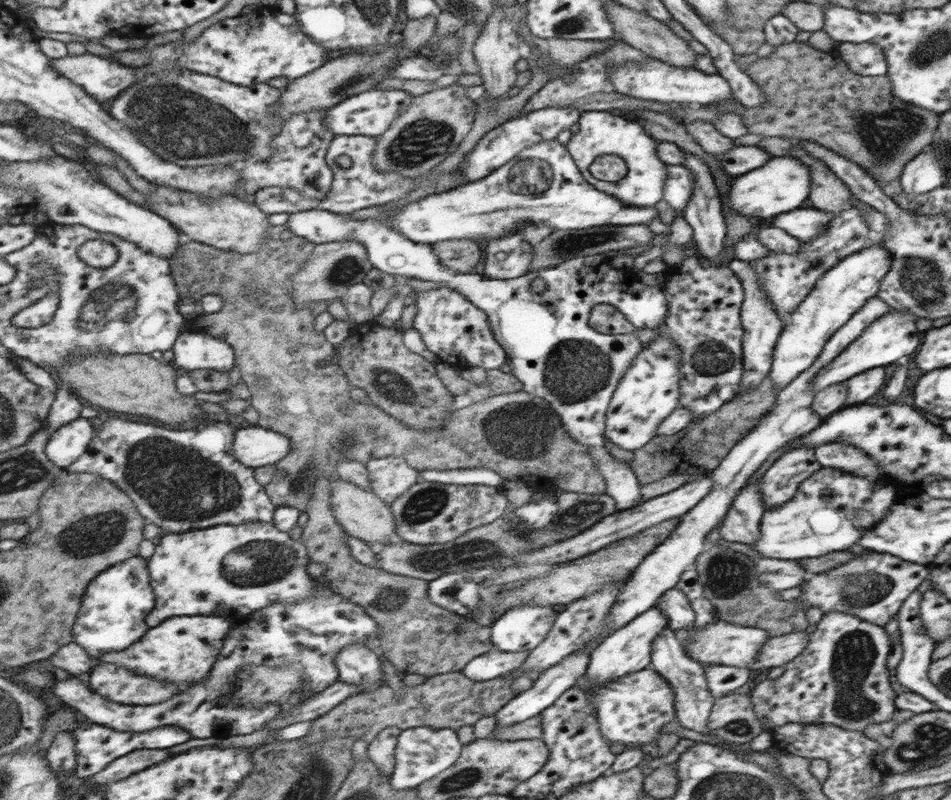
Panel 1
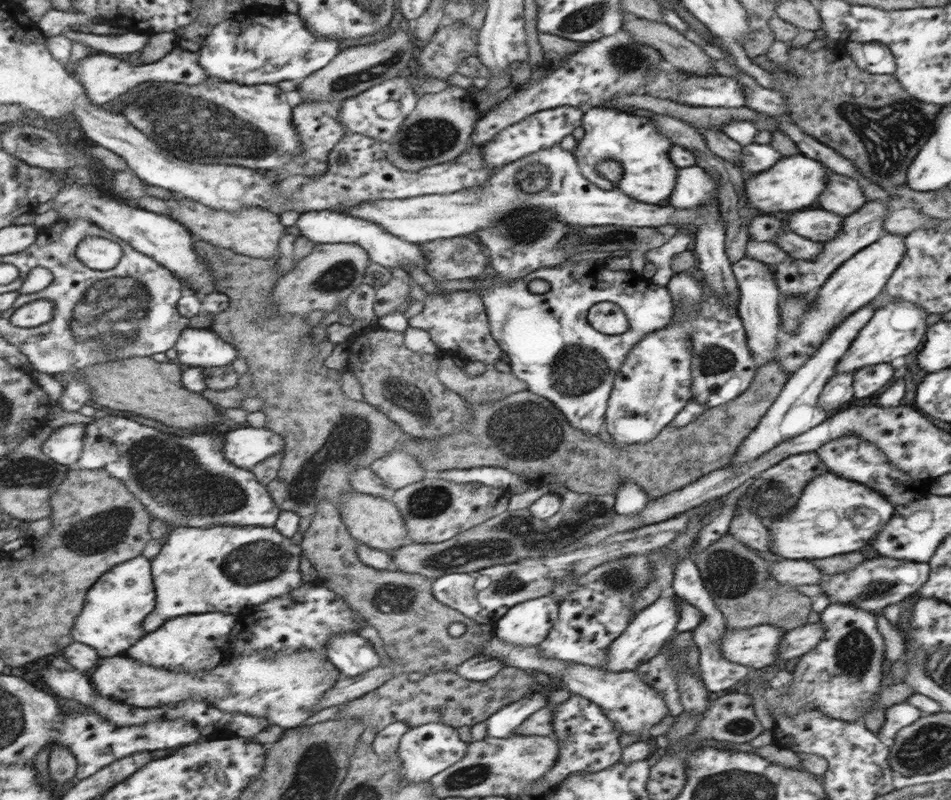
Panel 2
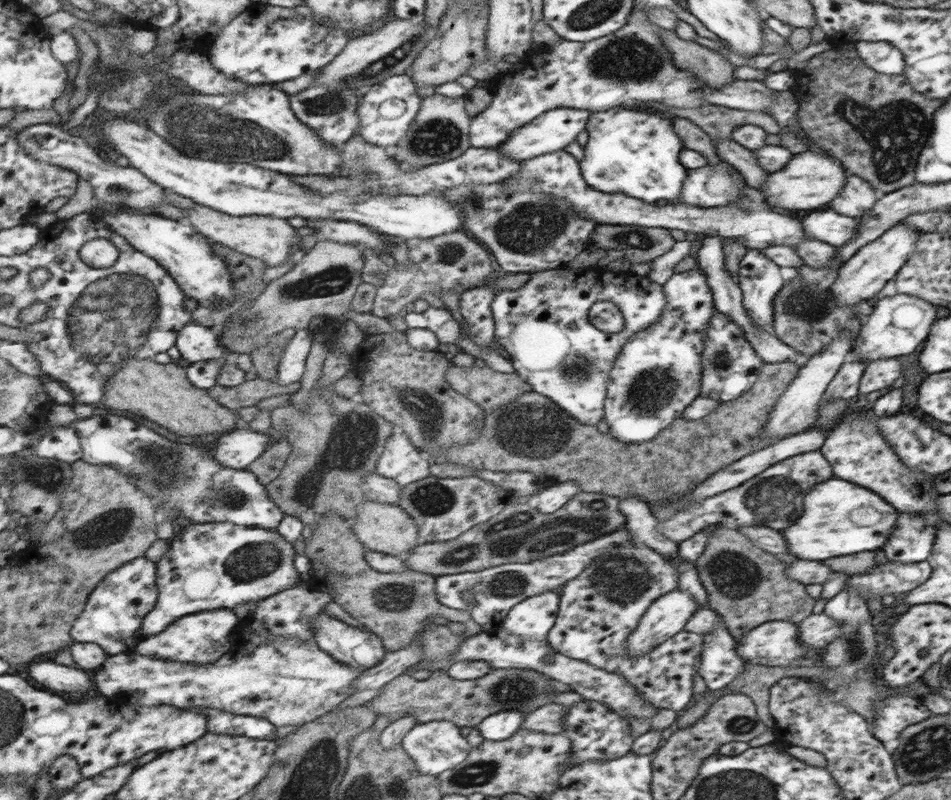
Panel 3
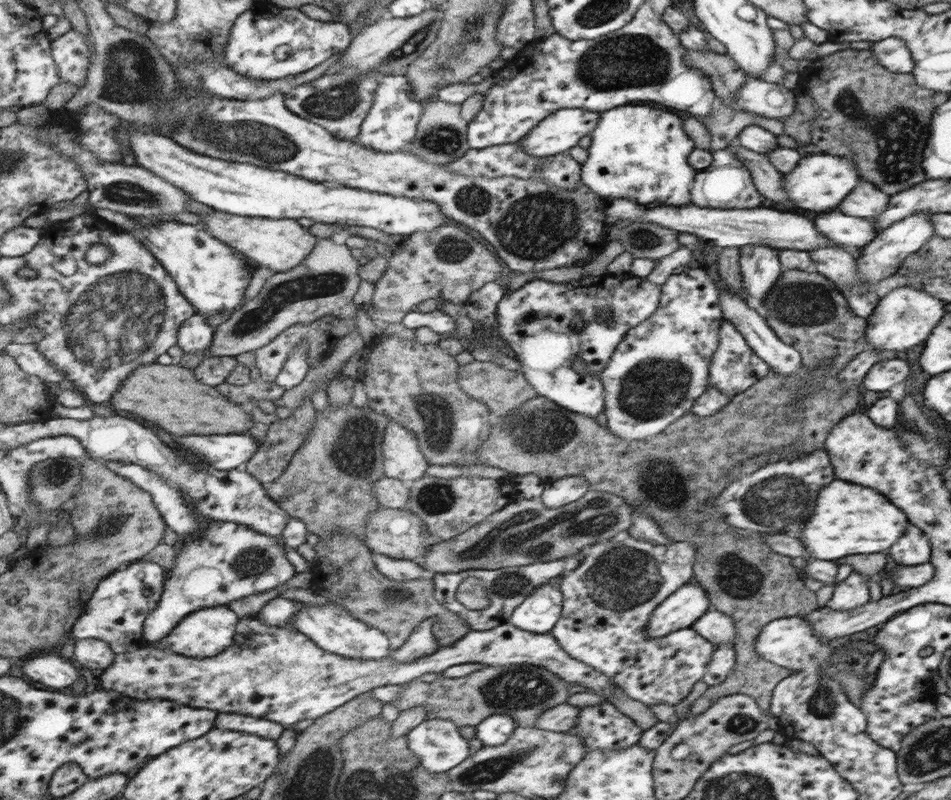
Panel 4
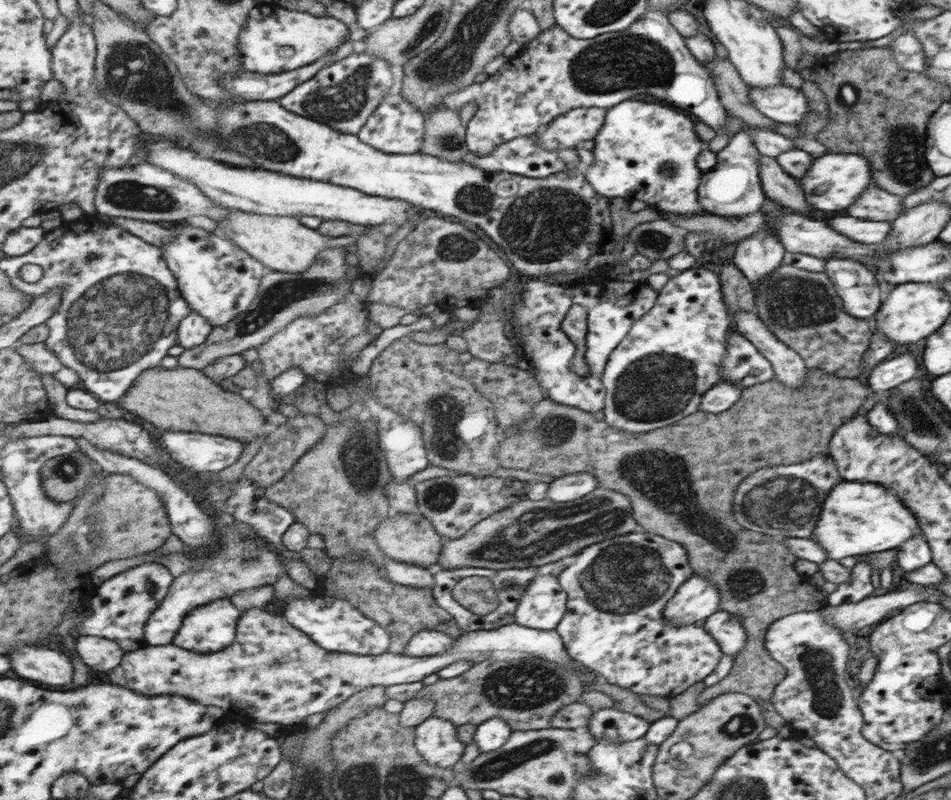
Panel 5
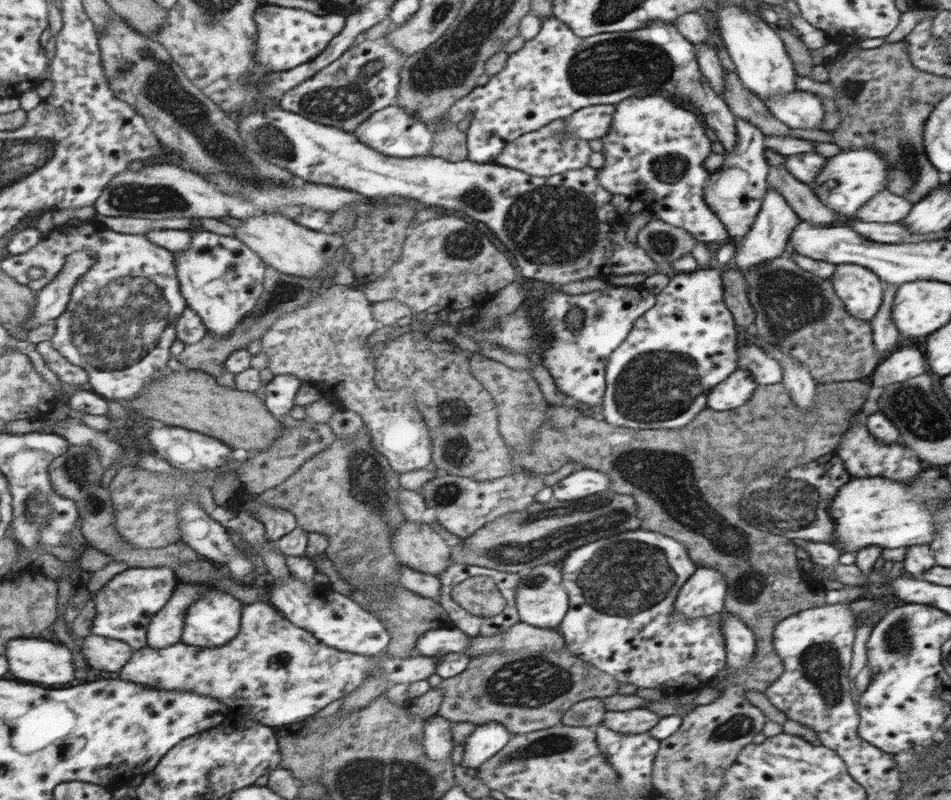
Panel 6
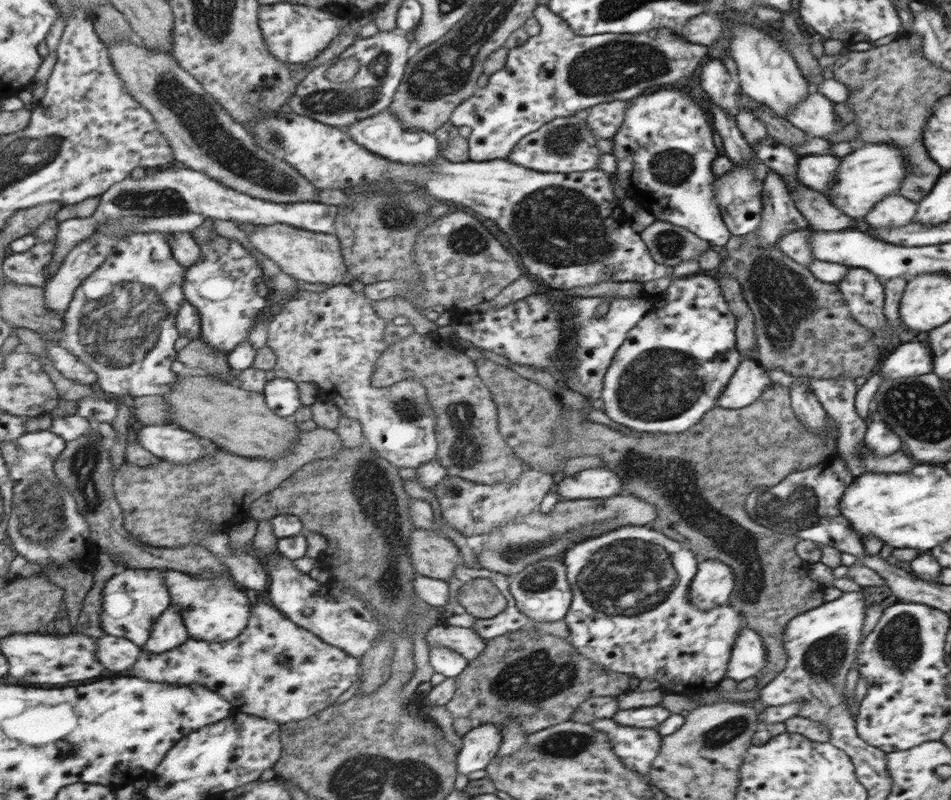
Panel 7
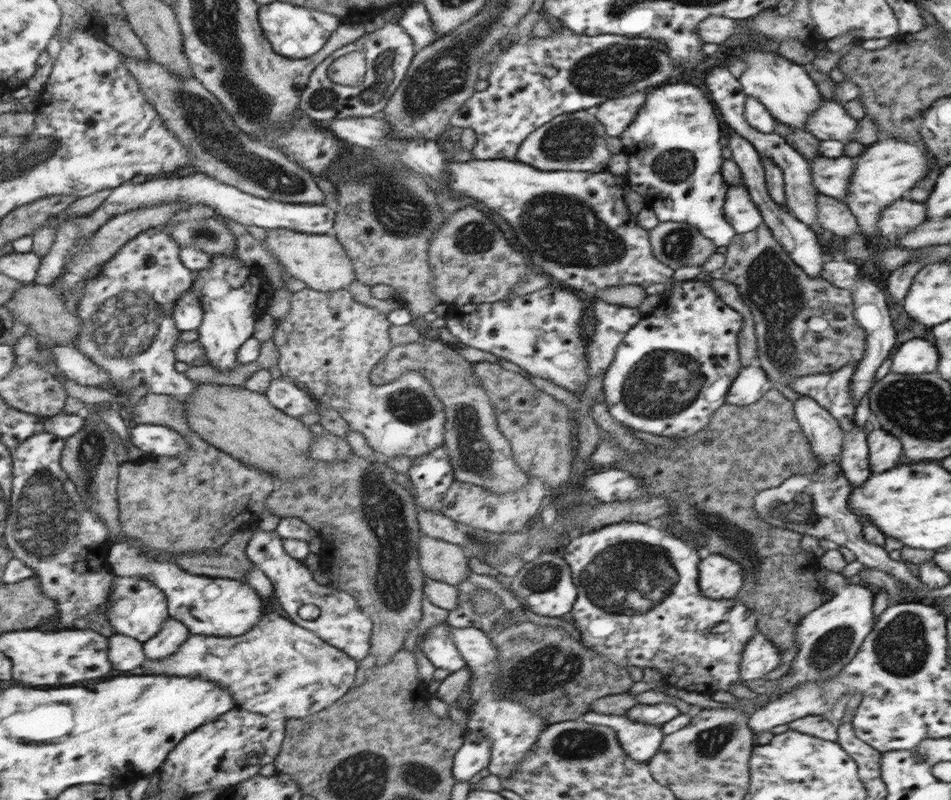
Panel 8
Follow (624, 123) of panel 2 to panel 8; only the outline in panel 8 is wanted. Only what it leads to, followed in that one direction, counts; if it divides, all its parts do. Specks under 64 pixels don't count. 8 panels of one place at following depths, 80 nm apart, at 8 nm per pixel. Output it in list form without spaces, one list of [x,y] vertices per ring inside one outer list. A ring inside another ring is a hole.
[[[668,82],[649,90],[646,102],[635,113],[634,120],[618,136],[621,153],[627,157],[627,171],[621,179],[644,200],[644,206],[653,210],[658,222],[683,222],[694,226],[716,246],[727,246],[735,236],[733,227],[725,218],[725,194],[728,183],[722,178],[719,122],[715,108],[699,88],[691,84]]]

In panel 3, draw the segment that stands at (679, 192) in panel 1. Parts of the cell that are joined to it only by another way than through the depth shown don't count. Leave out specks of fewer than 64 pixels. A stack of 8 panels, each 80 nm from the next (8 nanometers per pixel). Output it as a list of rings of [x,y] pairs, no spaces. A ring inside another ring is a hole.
[[[717,158],[719,163],[713,167],[687,170],[687,178],[683,182],[679,203],[697,207],[718,207],[734,203],[744,179],[733,166]]]

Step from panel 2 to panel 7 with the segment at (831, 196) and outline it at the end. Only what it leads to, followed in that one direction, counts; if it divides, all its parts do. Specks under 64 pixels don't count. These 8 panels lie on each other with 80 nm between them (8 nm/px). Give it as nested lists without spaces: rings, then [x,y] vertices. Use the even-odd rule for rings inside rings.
[[[893,194],[877,202],[865,216],[873,229],[890,229],[913,222],[916,203]]]

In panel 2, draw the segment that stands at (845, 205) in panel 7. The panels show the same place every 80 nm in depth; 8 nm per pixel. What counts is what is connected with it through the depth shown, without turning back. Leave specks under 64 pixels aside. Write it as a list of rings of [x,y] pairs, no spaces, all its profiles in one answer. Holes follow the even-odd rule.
[[[805,155],[783,157],[769,170],[759,171],[750,177],[745,177],[744,196],[746,204],[756,208],[762,214],[801,211],[816,208],[818,194],[826,186],[826,174],[831,173],[823,163],[807,158]]]

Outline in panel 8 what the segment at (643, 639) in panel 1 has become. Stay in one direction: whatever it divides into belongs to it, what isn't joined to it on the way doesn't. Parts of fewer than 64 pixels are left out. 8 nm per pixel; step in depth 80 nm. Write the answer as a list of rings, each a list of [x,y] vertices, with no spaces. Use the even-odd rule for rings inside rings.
[[[702,554],[698,589],[705,598],[734,598],[743,585],[743,567],[721,554]]]

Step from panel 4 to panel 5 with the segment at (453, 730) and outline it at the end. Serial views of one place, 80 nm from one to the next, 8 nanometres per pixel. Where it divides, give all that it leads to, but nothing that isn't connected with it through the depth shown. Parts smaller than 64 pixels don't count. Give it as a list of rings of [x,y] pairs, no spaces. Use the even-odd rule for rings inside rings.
[[[426,718],[416,727],[416,746],[429,766],[450,770],[463,762],[467,746],[459,738],[459,726],[447,719]]]

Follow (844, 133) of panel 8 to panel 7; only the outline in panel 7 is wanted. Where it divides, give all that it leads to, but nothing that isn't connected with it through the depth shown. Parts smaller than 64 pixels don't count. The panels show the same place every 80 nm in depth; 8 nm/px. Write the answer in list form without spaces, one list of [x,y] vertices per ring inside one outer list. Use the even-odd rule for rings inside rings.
[[[814,91],[806,101],[795,105],[784,119],[809,137],[833,138],[843,128],[835,125],[833,103]]]

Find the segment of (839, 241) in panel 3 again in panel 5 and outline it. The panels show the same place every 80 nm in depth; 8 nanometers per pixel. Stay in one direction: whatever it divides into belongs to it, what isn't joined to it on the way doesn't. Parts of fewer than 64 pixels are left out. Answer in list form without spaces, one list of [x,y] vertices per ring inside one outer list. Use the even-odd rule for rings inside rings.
[[[840,212],[828,219],[826,225],[849,240],[861,244],[879,244],[887,238],[890,231],[889,222],[861,220]]]

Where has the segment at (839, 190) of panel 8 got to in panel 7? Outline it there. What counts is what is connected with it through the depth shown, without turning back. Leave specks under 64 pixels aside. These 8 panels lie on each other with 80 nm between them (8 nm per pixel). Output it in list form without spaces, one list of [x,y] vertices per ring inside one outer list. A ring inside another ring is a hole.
[[[804,155],[797,160],[796,175],[800,184],[826,194],[835,182],[835,171],[841,158],[831,155]]]

